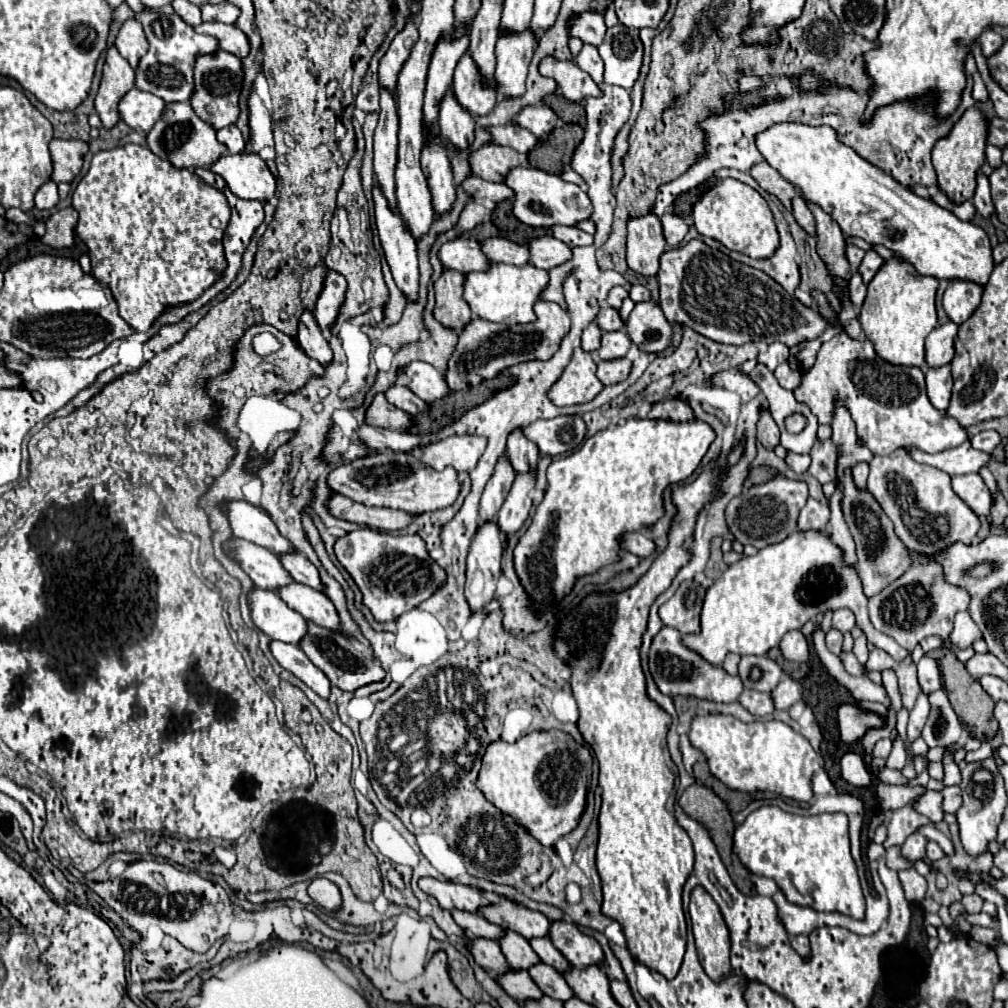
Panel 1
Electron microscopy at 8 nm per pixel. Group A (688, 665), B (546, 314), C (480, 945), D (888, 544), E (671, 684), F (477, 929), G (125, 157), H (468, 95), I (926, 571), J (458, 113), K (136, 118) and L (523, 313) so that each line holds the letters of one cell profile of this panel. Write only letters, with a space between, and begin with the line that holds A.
A E
B
C
D
F
G
H
I
J
K
L

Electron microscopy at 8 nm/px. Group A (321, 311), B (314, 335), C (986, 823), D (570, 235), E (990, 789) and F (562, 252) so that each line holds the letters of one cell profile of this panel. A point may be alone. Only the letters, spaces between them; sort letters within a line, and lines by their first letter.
A
B
C E
D
F

